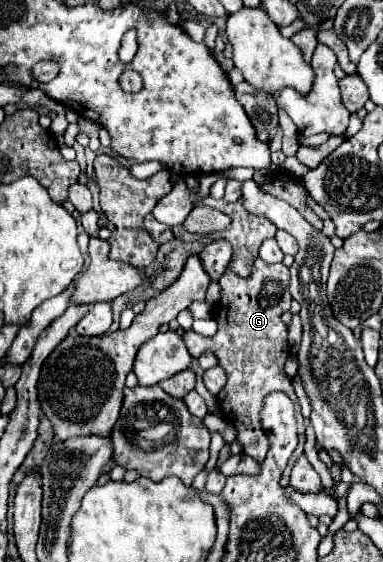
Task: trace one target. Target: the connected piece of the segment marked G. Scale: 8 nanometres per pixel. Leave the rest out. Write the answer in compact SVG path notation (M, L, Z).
M255 259L253 273L249 279L239 279L235 273L229 269L223 273L219 279L221 287L221 299L219 299L219 309L227 317L229 323L235 323L235 329L225 329L219 327L219 331L213 337L199 337L193 331L183 333L183 341L191 353L191 357L201 357L203 353L213 353L219 361L219 365L227 373L227 383L219 391L217 401L219 401L219 411L221 415L237 429L237 441L243 447L243 453L255 459L257 463L263 461L267 455L269 443L267 435L263 433L259 425L259 409L263 405L263 397L271 391L283 391L291 397L295 403L298 445L289 459L289 465L285 467L285 473L281 475L281 485L289 485L289 473L293 463L299 459L299 455L304 454L306 442L304 417L295 393L291 379L285 375L283 365L289 357L289 343L287 343L287 327L281 321L281 315L291 309L291 293L289 293L289 269L283 263L267 265L263 259Z

